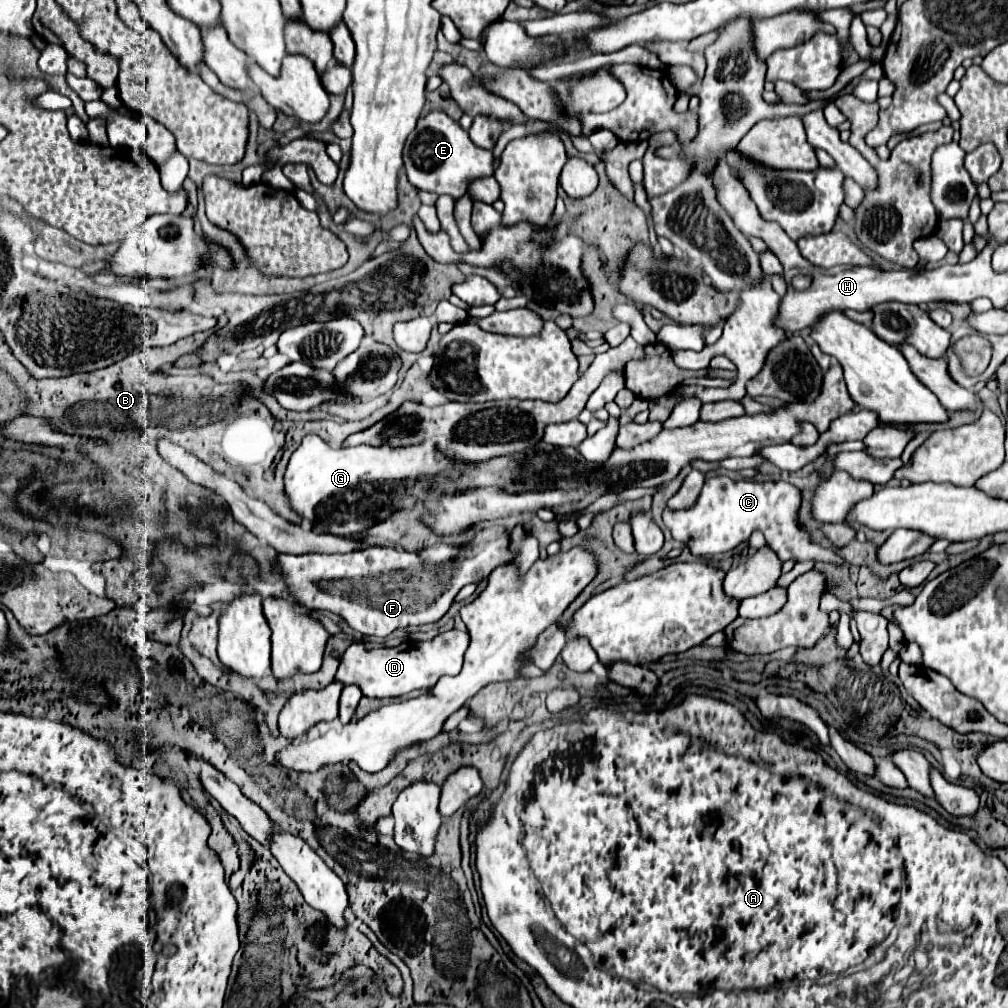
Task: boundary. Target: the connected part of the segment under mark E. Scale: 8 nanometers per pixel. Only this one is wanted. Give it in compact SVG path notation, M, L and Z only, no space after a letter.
M430 111L426 117L418 119L416 129L408 135L404 145L404 167L408 181L414 187L436 195L450 195L452 199L462 197L470 181L494 175L492 151L476 147L468 133L462 131L462 127L444 111Z

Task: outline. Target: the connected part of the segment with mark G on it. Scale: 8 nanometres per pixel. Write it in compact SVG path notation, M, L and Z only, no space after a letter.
M834 363L824 373L820 395L810 403L786 403L770 413L742 415L718 423L698 421L690 427L662 429L654 439L632 449L614 447L606 463L588 463L576 447L554 447L544 441L538 441L530 451L520 455L500 455L484 463L464 463L446 457L432 441L422 441L410 447L358 445L332 449L318 435L306 435L302 445L290 457L284 485L292 507L304 519L318 519L318 525L324 527L326 533L354 535L374 527L396 511L412 509L418 501L440 501L440 497L448 493L454 495L458 489L464 491L470 487L498 485L508 493L582 489L600 491L602 495L620 493L630 487L656 487L674 479L694 459L716 463L728 457L752 457L766 445L788 443L796 433L800 433L802 423L812 423L818 433L824 433L836 417L846 415L852 407L854 401L846 391L842 367Z

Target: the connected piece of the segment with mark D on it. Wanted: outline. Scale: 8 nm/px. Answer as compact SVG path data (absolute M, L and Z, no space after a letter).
M456 629L438 633L432 641L404 641L398 647L364 649L362 643L354 643L340 657L336 681L356 683L368 697L402 697L414 689L434 687L442 675L458 675L466 645L464 635Z

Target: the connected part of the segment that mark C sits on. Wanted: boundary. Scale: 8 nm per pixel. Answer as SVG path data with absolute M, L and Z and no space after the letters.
M708 477L702 489L700 499L688 511L666 511L664 523L672 531L674 539L686 543L692 555L714 555L732 551L742 541L748 541L754 529L762 531L772 551L780 561L796 557L798 561L816 559L816 561L838 561L840 557L832 549L820 549L810 543L810 535L798 523L798 511L802 503L802 493L792 483L786 481L753 481L740 479L732 481L730 477Z

